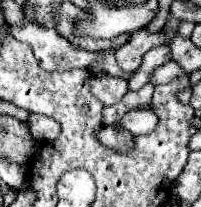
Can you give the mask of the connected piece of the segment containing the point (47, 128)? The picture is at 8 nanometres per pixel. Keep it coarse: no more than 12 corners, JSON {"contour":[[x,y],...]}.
{"contour":[[31,114],[29,130],[39,142],[61,134],[61,124],[49,116]]}

